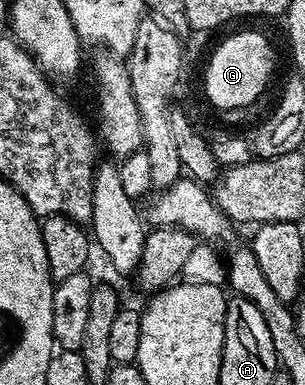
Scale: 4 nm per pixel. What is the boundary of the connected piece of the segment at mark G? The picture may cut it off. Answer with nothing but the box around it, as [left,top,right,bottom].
[204,29,272,111]

